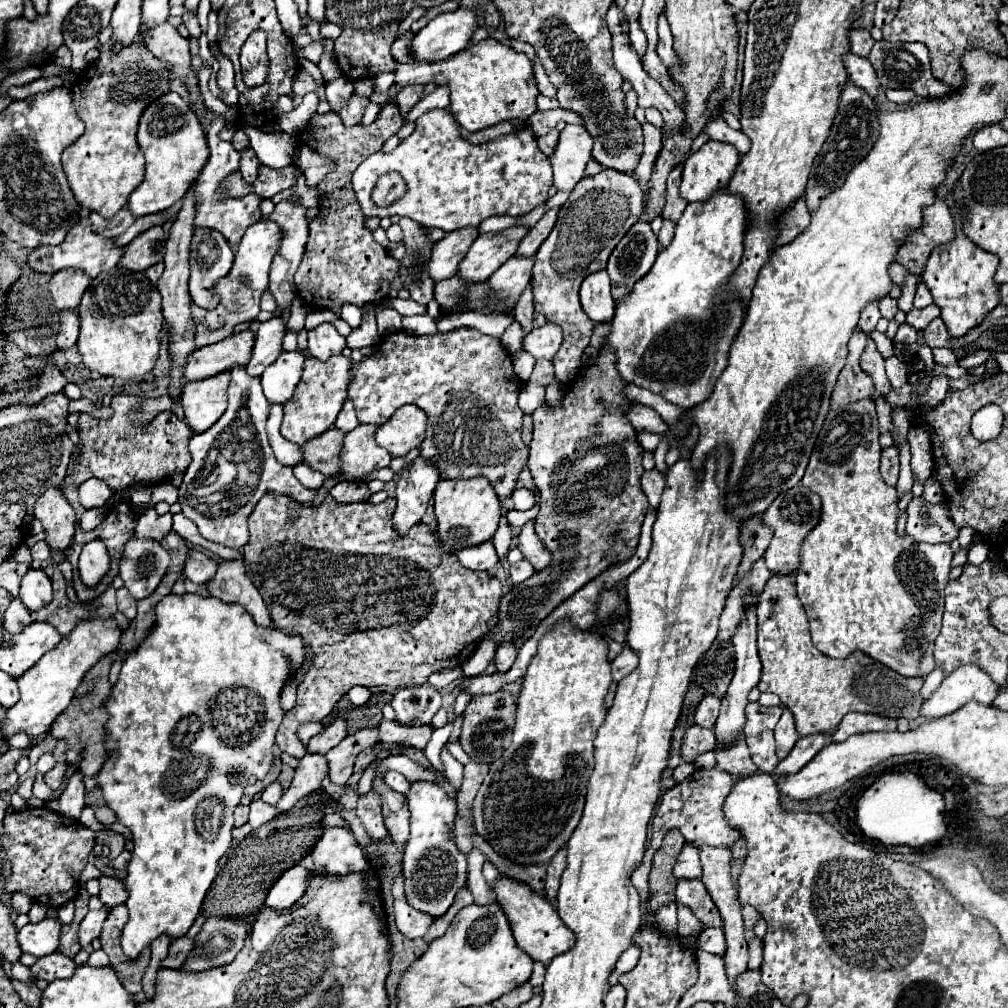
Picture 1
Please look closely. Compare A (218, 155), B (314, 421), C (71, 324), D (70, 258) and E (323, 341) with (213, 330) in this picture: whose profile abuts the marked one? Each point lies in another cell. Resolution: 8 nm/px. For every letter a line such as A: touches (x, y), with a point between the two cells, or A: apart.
A: touches (246, 230)
B: apart
C: apart
D: apart
E: apart

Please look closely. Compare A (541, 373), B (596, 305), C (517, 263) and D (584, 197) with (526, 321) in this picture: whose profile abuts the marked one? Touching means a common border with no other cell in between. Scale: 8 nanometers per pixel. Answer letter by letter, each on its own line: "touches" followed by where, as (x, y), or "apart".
A: apart
B: apart
C: touches (521, 293)
D: touches (533, 296)

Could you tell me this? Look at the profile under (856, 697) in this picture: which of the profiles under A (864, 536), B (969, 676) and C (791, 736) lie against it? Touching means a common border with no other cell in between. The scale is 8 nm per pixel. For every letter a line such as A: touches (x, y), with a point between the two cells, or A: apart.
A: touches (852, 652)
B: touches (920, 708)
C: touches (793, 720)

